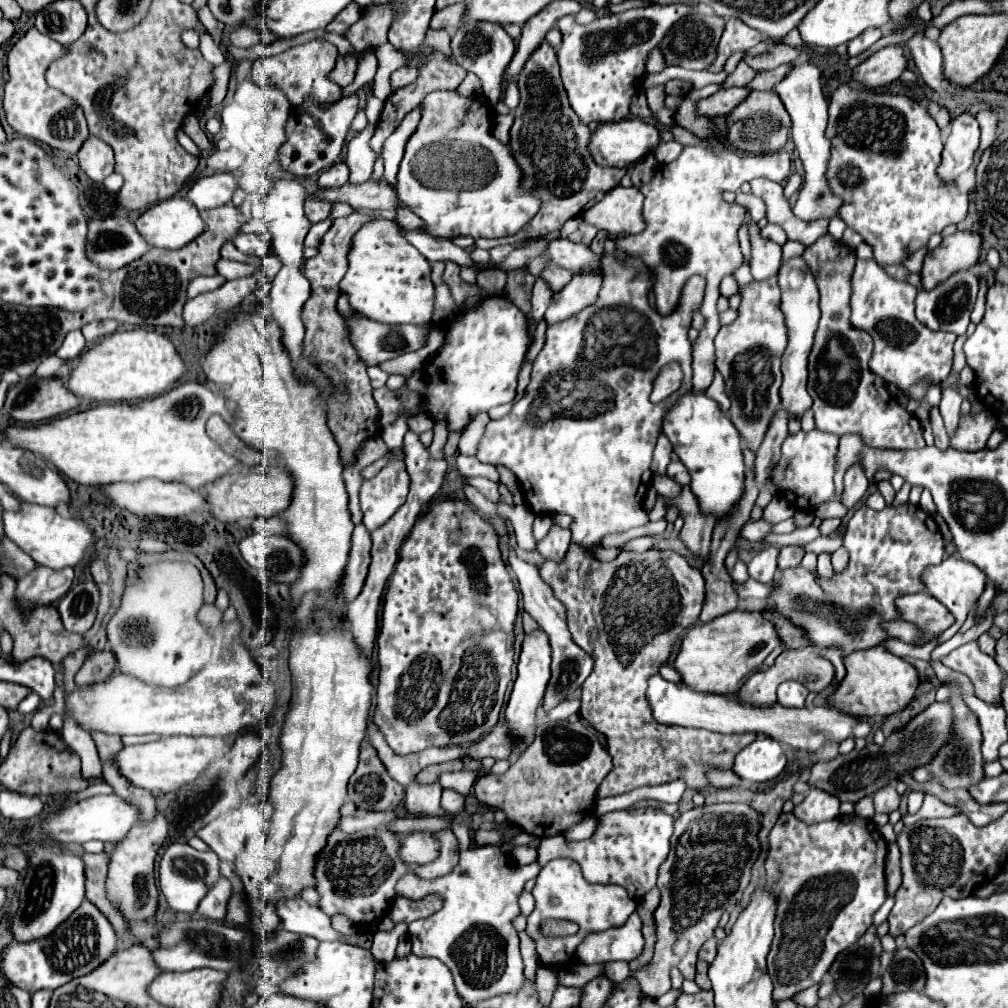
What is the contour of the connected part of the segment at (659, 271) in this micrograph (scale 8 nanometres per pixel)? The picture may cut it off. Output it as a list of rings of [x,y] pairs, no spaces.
[[[684,147],[676,161],[658,167],[654,179],[640,187],[646,197],[642,209],[646,229],[642,233],[618,239],[618,249],[640,257],[654,271],[654,297],[658,313],[668,315],[674,311],[682,285],[692,275],[704,275],[708,281],[706,299],[700,308],[700,313],[706,317],[706,325],[699,332],[692,353],[694,393],[704,393],[712,383],[716,359],[714,339],[720,331],[720,315],[714,315],[712,305],[714,291],[718,293],[722,277],[734,275],[734,271],[744,263],[738,229],[746,217],[746,209],[734,203],[726,203],[722,199],[722,191],[738,191],[744,181],[752,181],[756,177],[768,177],[780,183],[790,173],[792,165],[786,151],[740,157],[738,151],[722,151],[720,155],[714,155],[702,147]]]

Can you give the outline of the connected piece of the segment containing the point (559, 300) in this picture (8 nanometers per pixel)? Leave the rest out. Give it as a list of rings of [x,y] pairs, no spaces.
[[[598,271],[576,273],[572,281],[564,289],[560,289],[560,293],[554,293],[552,303],[544,315],[546,323],[552,325],[580,313],[582,309],[586,309],[596,301],[600,287],[602,287],[602,275]]]

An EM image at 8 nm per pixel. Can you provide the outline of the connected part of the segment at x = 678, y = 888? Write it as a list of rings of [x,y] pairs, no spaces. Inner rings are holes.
[[[720,803],[696,807],[698,811],[686,811],[676,819],[676,831],[672,835],[672,849],[664,865],[660,867],[658,887],[662,891],[662,899],[658,909],[654,911],[658,925],[658,941],[652,961],[636,971],[636,981],[640,981],[640,989],[652,997],[660,997],[670,989],[670,967],[676,965],[684,979],[696,977],[696,961],[700,947],[714,935],[714,929],[720,921],[720,915],[740,903],[746,885],[750,883],[750,869],[758,857],[758,813],[744,803]]]

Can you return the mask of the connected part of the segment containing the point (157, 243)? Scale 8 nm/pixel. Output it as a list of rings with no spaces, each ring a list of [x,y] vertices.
[[[174,195],[152,205],[136,219],[134,225],[152,247],[164,249],[180,249],[188,245],[206,227],[196,205],[182,195]]]

